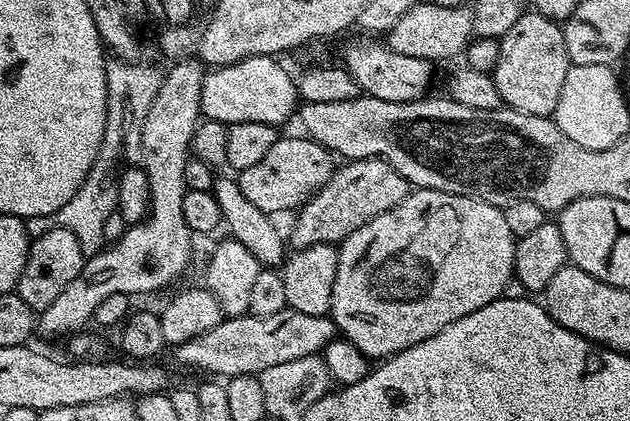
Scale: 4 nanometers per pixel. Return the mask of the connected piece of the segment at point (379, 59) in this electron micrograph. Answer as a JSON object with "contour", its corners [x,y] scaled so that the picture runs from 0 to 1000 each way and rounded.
{"contour":[[[611,100],[562,102],[543,121],[541,157],[560,183],[570,219],[603,240],[660,240],[678,233],[683,195],[689,188],[690,152],[679,140],[648,135],[629,126]]]}

